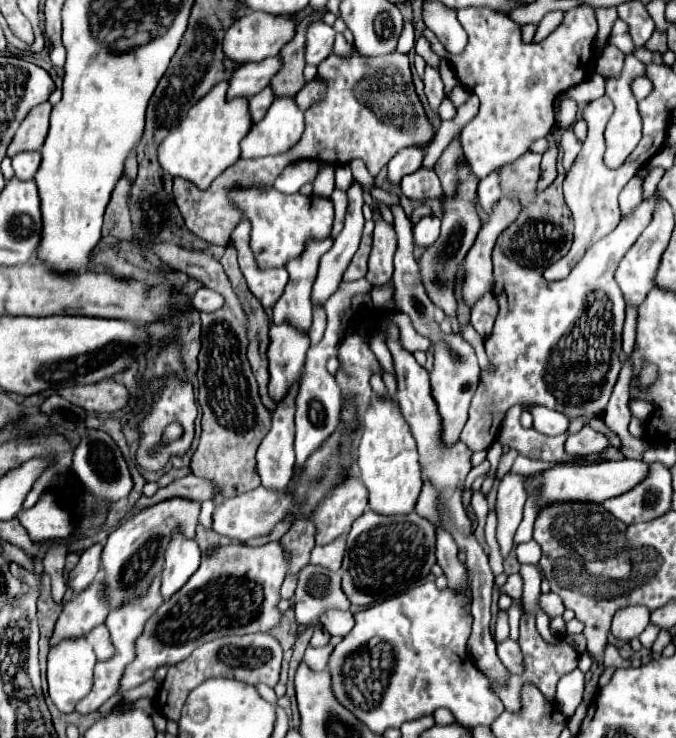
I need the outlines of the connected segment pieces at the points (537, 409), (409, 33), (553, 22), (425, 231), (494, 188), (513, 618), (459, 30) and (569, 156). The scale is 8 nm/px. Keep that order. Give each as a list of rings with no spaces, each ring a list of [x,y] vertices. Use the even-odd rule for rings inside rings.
[[[535,405],[531,409],[531,415],[533,415],[533,427],[543,435],[555,437],[563,435],[569,429],[569,419],[557,411],[549,411],[547,407]]]
[[[405,21],[405,31],[401,31],[401,37],[399,37],[399,45],[397,45],[397,51],[399,53],[409,53],[415,45],[415,35],[413,35],[413,25],[411,21]]]
[[[555,11],[555,13],[547,13],[543,19],[541,19],[541,23],[539,23],[539,27],[537,27],[537,33],[535,33],[535,39],[533,41],[541,41],[541,39],[545,39],[549,33],[553,33],[555,29],[557,29],[557,25],[563,21],[563,11]]]
[[[425,215],[421,217],[415,227],[413,227],[413,237],[421,247],[429,247],[433,245],[433,237],[437,237],[439,233],[439,219],[435,215]]]
[[[493,171],[491,175],[487,175],[485,179],[479,181],[479,185],[477,185],[477,203],[485,213],[489,213],[497,205],[499,199],[501,199],[499,171]]]
[[[513,603],[509,609],[507,609],[507,613],[509,613],[509,627],[511,627],[511,639],[517,639],[517,635],[519,635],[519,619],[521,619],[521,613],[523,613],[523,607],[521,607],[521,603]]]
[[[423,1],[423,21],[451,53],[461,53],[467,43],[467,33],[457,21],[457,11],[441,5],[441,1]]]
[[[572,129],[563,132],[560,148],[563,151],[563,166],[566,170],[571,168],[582,146],[582,141],[576,137]]]

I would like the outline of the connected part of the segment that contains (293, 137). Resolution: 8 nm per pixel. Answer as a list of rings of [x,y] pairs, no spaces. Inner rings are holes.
[[[277,97],[267,115],[241,141],[241,157],[265,157],[289,151],[303,133],[303,113],[293,97]]]

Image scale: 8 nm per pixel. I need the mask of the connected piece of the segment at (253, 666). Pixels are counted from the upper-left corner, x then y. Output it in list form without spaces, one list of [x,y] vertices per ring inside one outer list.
[[[267,633],[213,639],[205,645],[201,645],[199,649],[195,649],[191,653],[191,657],[187,657],[185,661],[169,667],[169,673],[167,673],[167,677],[165,677],[165,681],[159,689],[155,707],[163,717],[167,717],[171,721],[179,721],[181,707],[183,707],[187,695],[191,693],[191,689],[195,689],[197,685],[201,685],[205,679],[211,679],[211,677],[237,679],[237,681],[247,681],[247,683],[253,683],[253,685],[265,683],[269,687],[275,687],[277,681],[279,681],[281,657],[283,657],[281,645]]]

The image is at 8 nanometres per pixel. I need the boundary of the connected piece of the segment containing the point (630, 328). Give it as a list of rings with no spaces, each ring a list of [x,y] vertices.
[[[629,307],[627,317],[625,317],[625,325],[623,325],[623,351],[625,351],[625,355],[633,349],[633,343],[635,343],[635,319],[637,319],[637,309]]]

